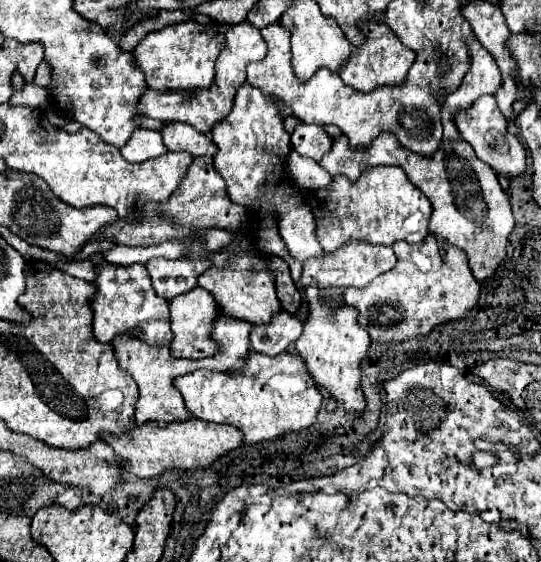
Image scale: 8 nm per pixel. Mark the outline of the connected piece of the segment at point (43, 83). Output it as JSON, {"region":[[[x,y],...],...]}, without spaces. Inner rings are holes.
{"region":[[[43,60],[35,73],[34,84],[41,87],[47,87],[51,81],[52,69],[47,61]]]}

